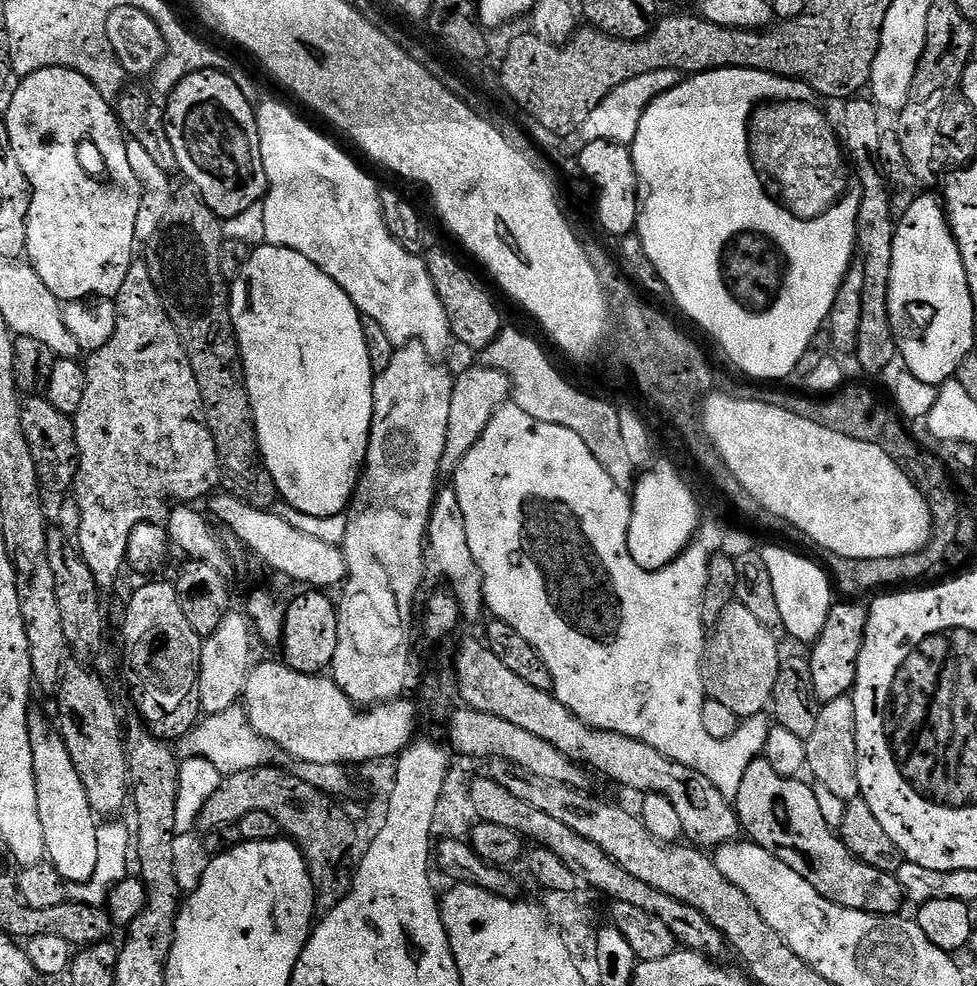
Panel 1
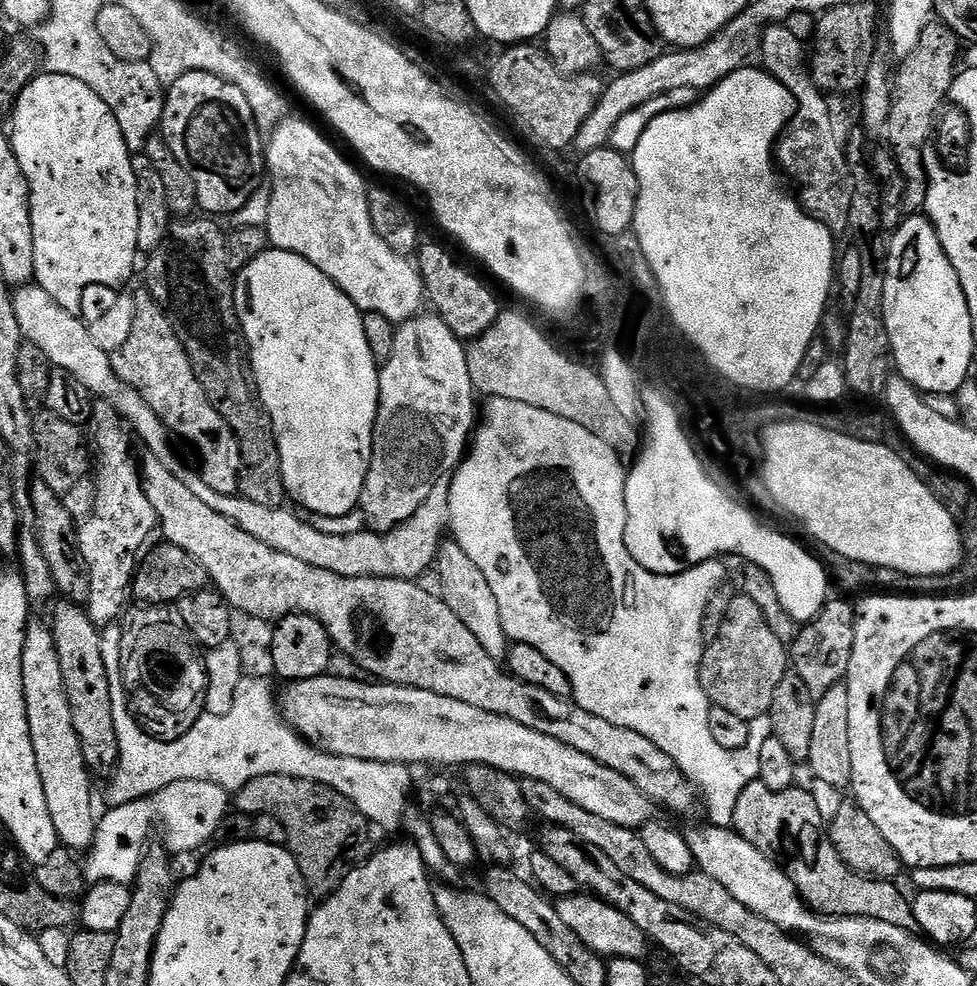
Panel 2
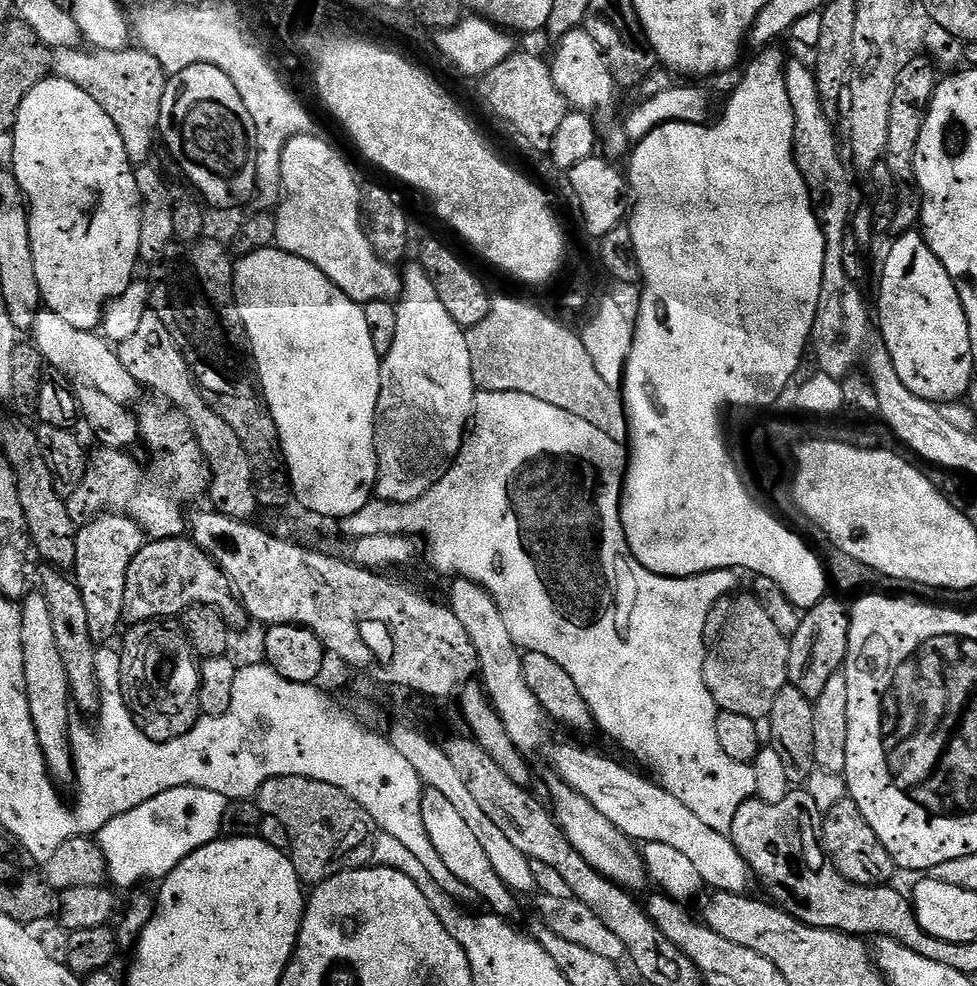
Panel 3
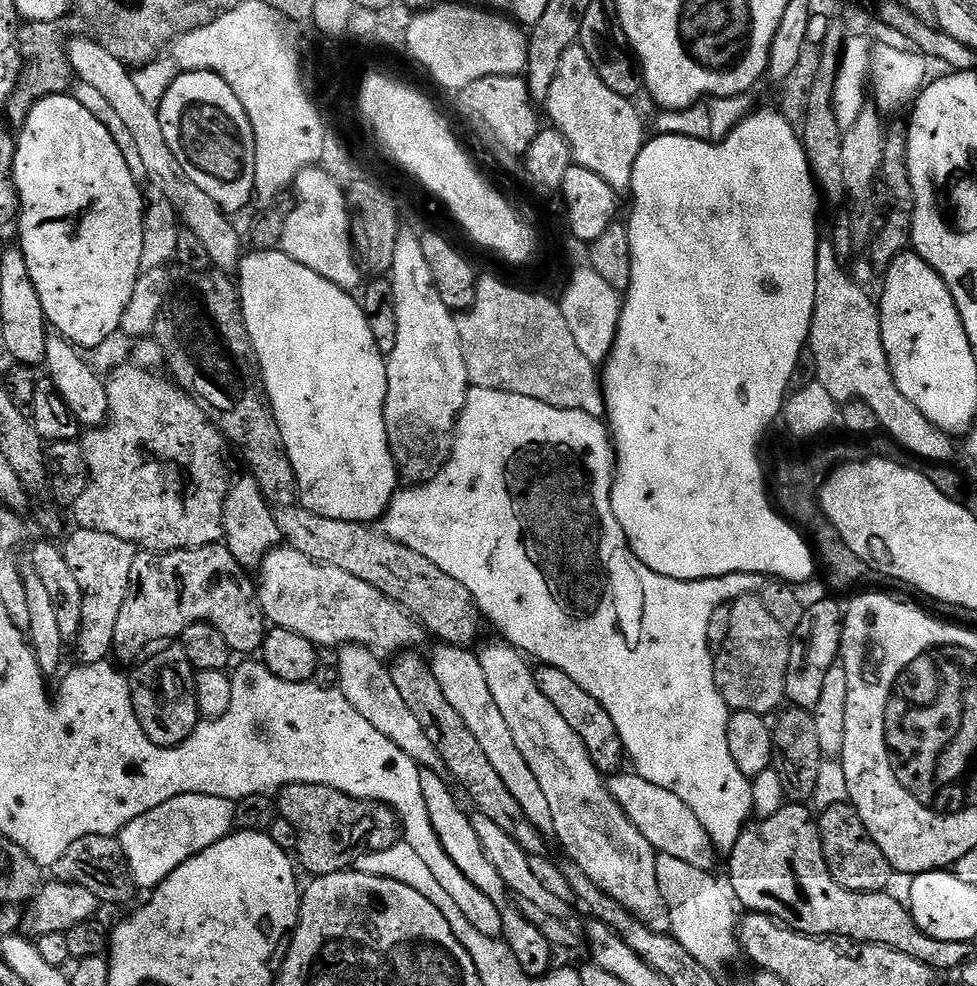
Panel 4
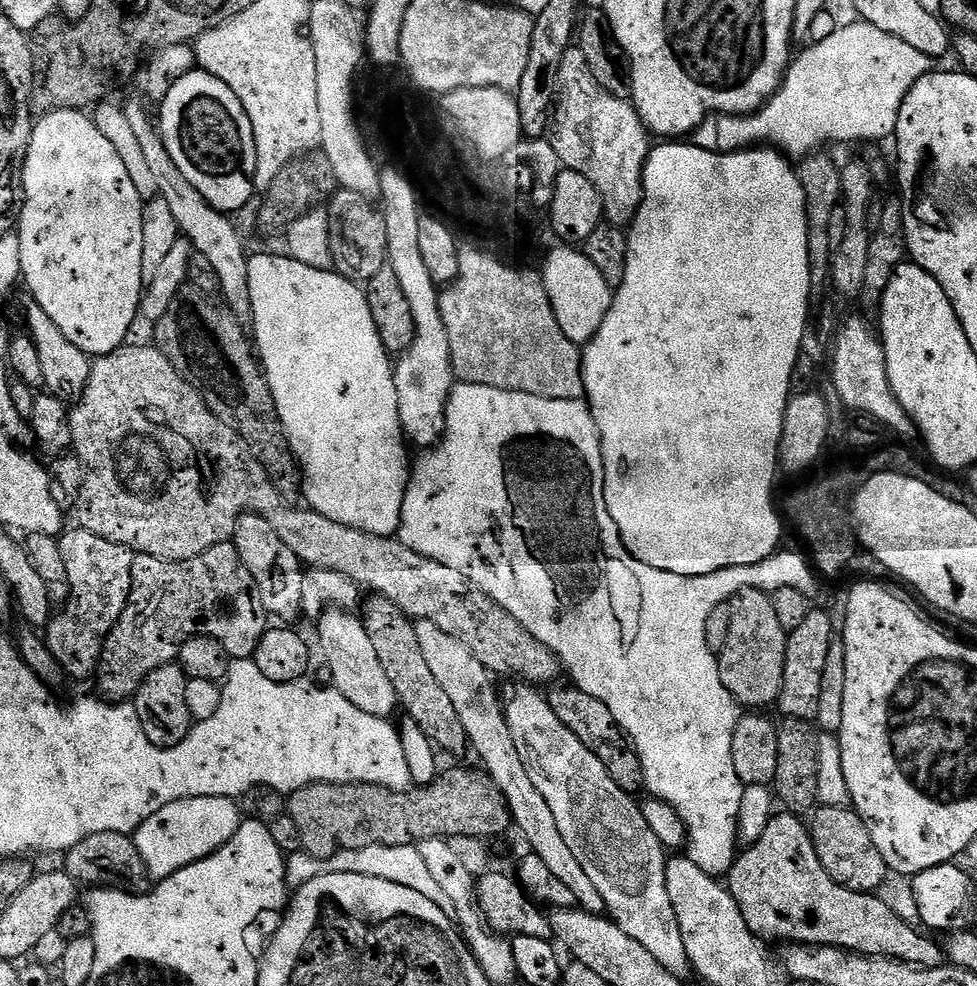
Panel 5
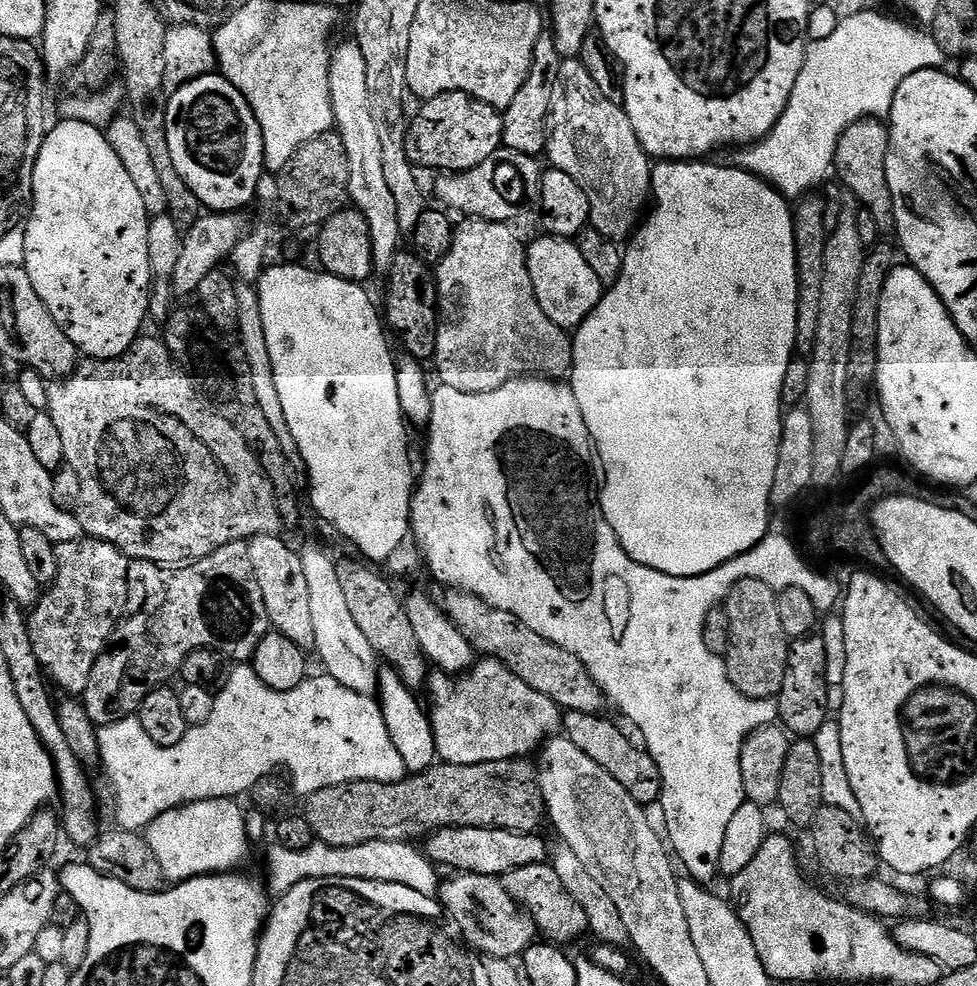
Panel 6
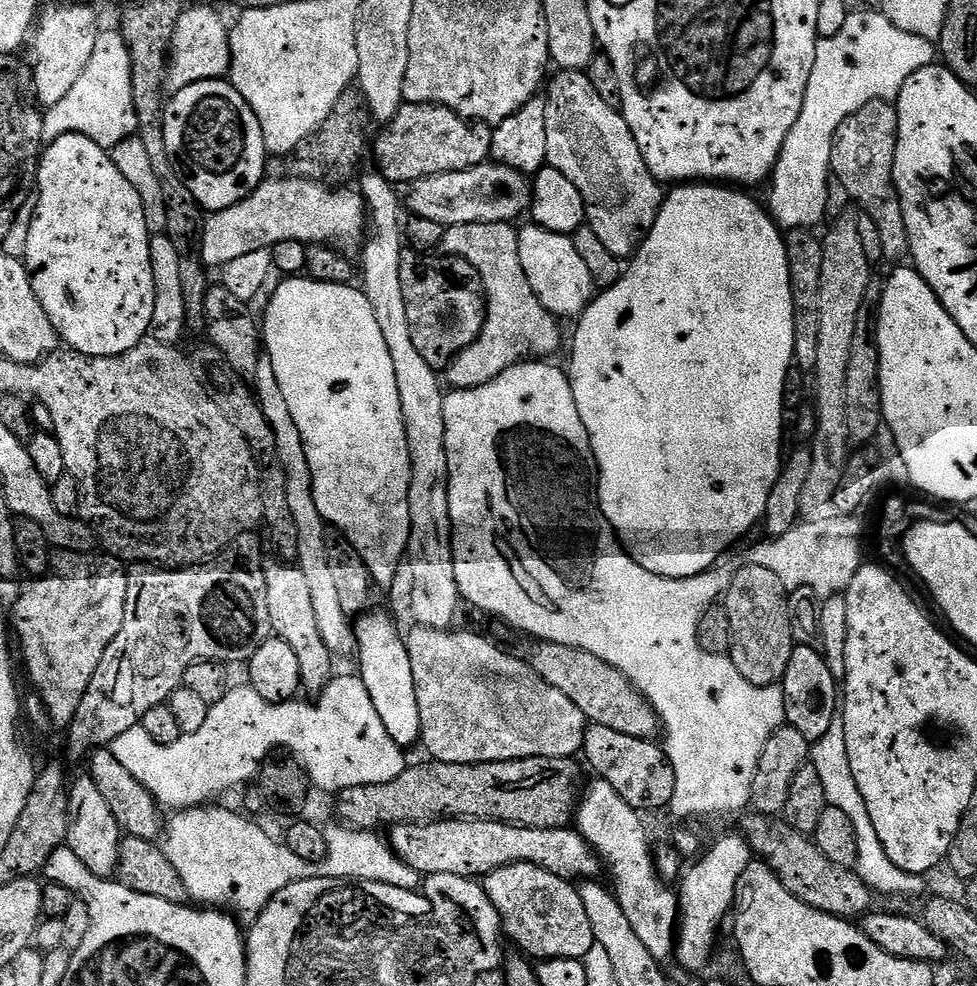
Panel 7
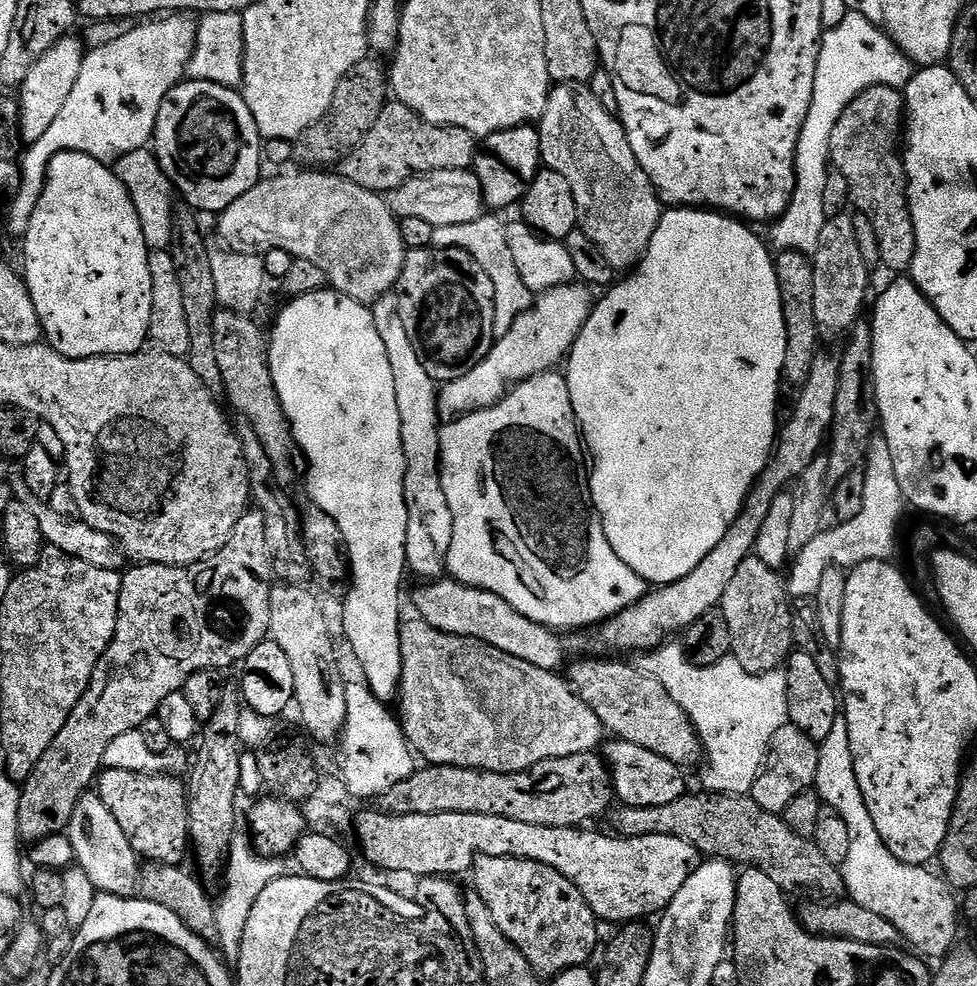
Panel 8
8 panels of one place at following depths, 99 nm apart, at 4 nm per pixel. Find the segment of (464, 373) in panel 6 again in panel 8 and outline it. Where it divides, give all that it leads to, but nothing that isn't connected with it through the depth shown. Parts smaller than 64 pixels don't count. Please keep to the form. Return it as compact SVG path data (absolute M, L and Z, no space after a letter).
M485 214L474 222L462 222L462 226L442 226L434 230L432 247L461 248L466 250L490 274L490 282L494 282L494 318L496 331L503 334L514 326L514 322L526 310L532 308L534 294L522 282L522 274L518 274L518 266L514 266L514 258L510 254L510 244L506 242L506 224L500 221L496 214Z

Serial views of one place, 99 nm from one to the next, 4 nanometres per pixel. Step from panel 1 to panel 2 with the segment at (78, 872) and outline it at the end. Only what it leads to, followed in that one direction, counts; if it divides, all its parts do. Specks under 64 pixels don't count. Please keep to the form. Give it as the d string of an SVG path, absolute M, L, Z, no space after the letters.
M29 619L22 646L22 686L26 698L26 722L30 726L30 742L34 746L34 762L38 766L38 778L42 778L42 794L46 794L46 810L50 810L50 822L54 822L56 839L69 850L87 850L92 847L96 833L96 820L92 816L93 773L88 771L82 746L78 742L78 730L74 730L74 718L70 718L70 702L66 702L66 686L62 682L62 665L58 663L58 650L54 646L54 634L47 623Z

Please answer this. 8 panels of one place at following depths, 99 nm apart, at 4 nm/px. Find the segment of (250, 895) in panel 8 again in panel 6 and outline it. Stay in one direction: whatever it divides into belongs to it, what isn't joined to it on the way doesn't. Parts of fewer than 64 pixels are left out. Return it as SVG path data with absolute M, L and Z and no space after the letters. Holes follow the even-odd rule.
M235 799L203 800L193 804L181 804L179 808L166 810L146 829L146 839L154 858L162 866L165 881L173 885L195 876L228 874L244 860L250 839L244 821L245 809L236 805ZM371 840L362 846L348 848L331 847L329 844L315 841L306 850L286 850L273 846L268 852L266 888L269 893L281 897L294 890L294 886L298 886L299 882L318 878L350 877L355 880L386 881L407 886L418 894L434 898L442 883L437 872L437 867L423 851L405 841L396 843Z

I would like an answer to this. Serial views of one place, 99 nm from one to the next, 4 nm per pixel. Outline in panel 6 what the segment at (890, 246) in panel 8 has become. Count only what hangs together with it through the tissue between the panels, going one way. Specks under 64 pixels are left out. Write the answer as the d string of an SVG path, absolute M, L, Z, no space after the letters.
M880 118L856 120L840 136L834 161L835 171L840 171L847 191L856 197L861 209L868 211L877 222L880 234L892 234L896 230L894 198L890 194L890 182L886 180L886 150L888 149L888 125Z

